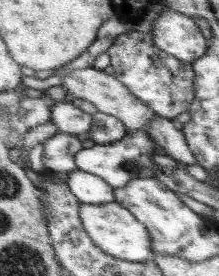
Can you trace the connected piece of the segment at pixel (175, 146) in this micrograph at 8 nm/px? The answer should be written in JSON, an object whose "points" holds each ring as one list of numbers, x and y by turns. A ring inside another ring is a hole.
{"points":[[163,116,154,118,146,126,146,130,157,142,162,152,176,159,180,165,193,166,193,164,199,164,186,134,175,126,172,119]]}

